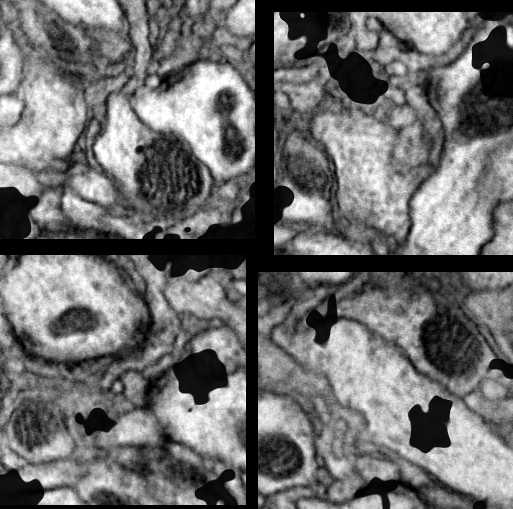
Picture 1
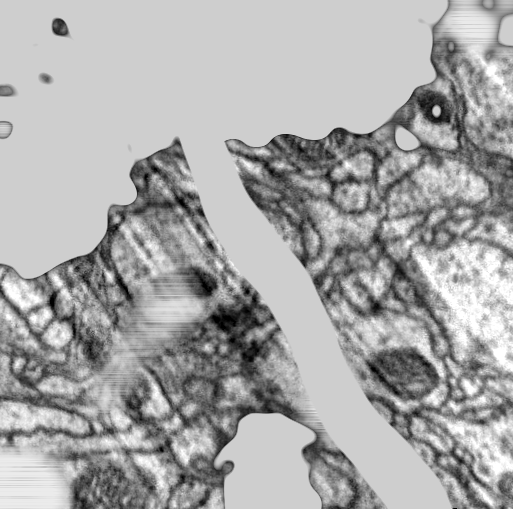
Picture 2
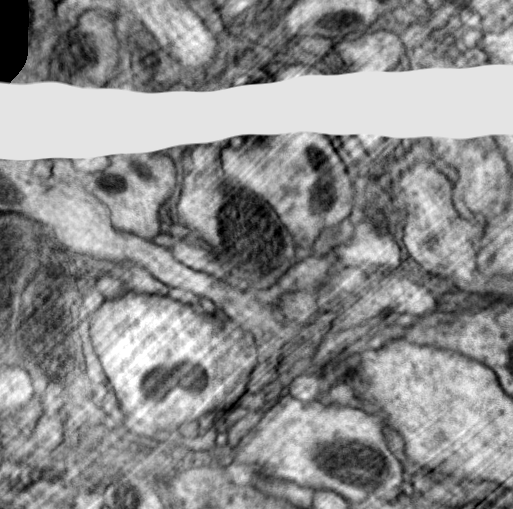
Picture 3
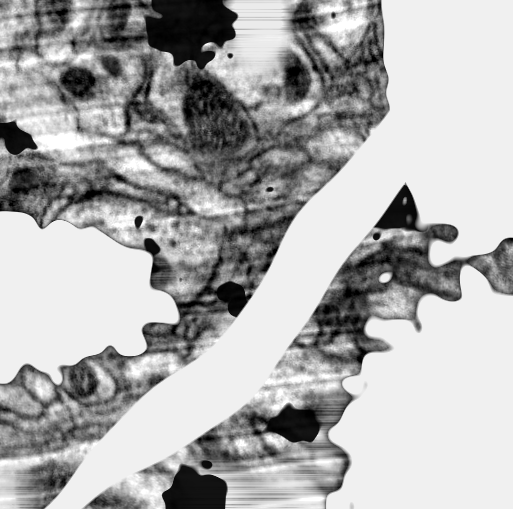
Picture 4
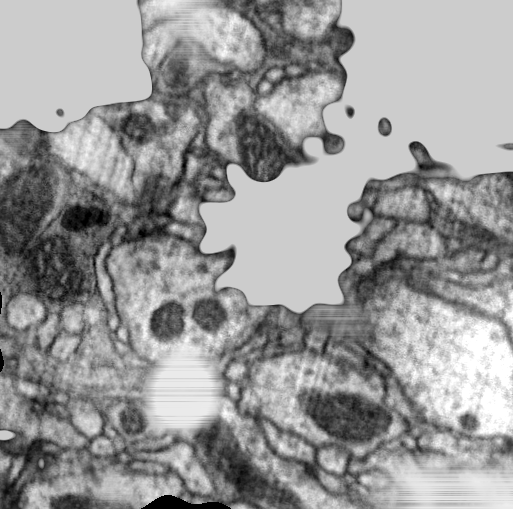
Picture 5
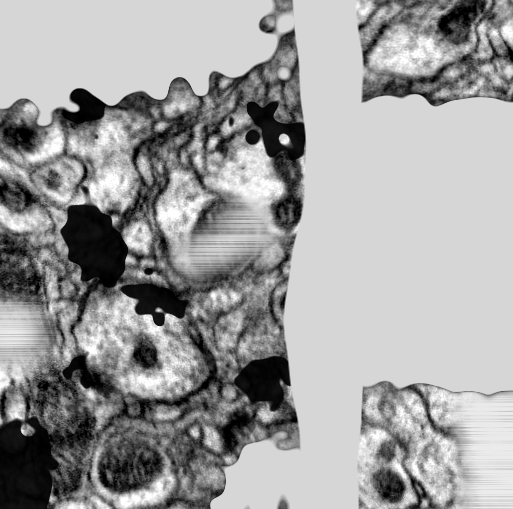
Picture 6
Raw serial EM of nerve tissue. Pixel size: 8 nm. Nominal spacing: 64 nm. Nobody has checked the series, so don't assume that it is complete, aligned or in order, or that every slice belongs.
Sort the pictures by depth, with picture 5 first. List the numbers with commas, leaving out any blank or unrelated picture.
5, 4, 3, 2, 1, 6

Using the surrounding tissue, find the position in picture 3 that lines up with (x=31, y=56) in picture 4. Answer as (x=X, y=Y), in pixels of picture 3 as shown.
(x=66, y=164)

